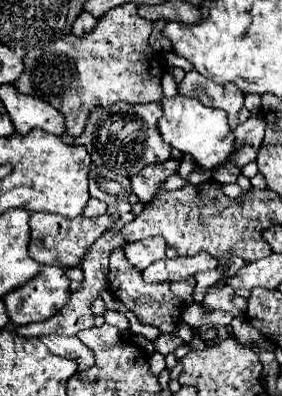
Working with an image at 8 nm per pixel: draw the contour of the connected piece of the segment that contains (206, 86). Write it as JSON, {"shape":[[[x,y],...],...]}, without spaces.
{"shape":[[[189,71],[183,81],[179,83],[179,93],[185,97],[195,97],[201,103],[205,103],[207,107],[215,107],[215,109],[223,109],[229,117],[231,129],[235,129],[239,125],[237,113],[243,107],[243,91],[239,91],[239,87],[227,83],[227,85],[219,85],[211,79],[203,79],[203,75],[199,75],[197,71]]]}

